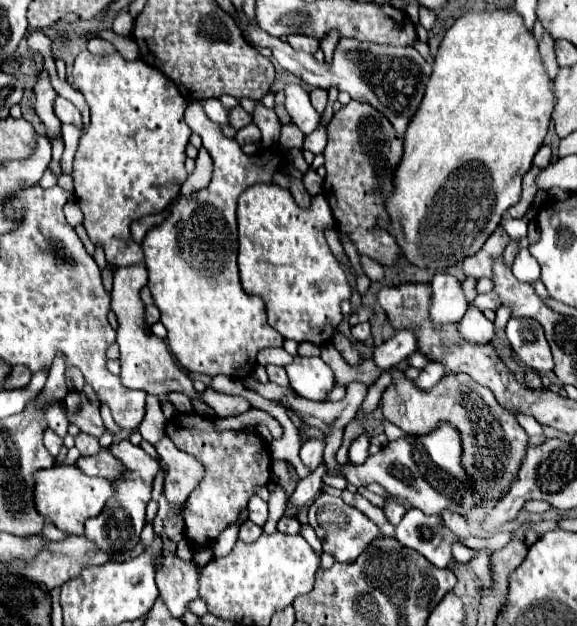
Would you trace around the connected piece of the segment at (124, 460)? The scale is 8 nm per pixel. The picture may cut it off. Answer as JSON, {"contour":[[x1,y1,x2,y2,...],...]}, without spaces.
{"contour":[[130,441,112,443,108,451,124,465,126,473,118,479,112,479,112,485,116,487,118,495,114,497,114,501,108,501,104,505,104,511,100,513,100,517,88,519,86,537,92,539,100,549,132,549,138,543,142,527,144,527,144,511,150,501,152,483,160,471,160,463,158,459,152,459,142,447,136,447]]}

